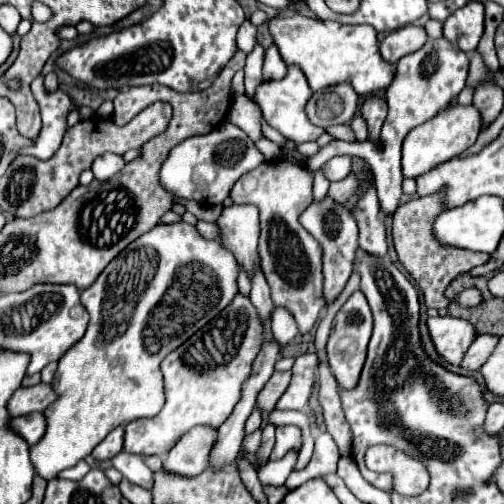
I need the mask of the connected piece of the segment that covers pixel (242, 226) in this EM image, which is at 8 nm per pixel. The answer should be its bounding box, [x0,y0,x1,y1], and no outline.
[215,205,259,279]

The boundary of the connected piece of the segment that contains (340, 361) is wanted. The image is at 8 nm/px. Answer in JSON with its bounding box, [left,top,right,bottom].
[327,291,373,389]

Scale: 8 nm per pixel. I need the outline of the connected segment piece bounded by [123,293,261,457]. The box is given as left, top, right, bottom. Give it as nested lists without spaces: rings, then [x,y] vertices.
[[[241,293],[227,305],[227,309],[221,311],[221,317],[211,321],[203,333],[195,333],[191,339],[187,339],[183,345],[179,345],[175,351],[171,351],[163,363],[161,363],[161,375],[165,383],[165,405],[153,419],[133,421],[125,425],[125,437],[123,437],[123,451],[135,453],[135,455],[167,455],[171,445],[193,429],[195,425],[209,425],[217,429],[233,411],[241,397],[241,385],[247,379],[247,373],[251,373],[251,361],[255,359],[255,353],[259,353],[261,345],[261,325],[259,317],[255,315],[255,307],[251,305],[249,297],[243,297]]]

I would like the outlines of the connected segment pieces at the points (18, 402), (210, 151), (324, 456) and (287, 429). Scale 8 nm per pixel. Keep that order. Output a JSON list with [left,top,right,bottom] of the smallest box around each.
[[7,383,55,417],[159,123,259,205],[285,433,339,491],[271,425,303,461]]

